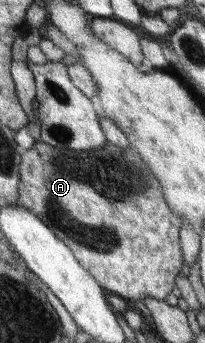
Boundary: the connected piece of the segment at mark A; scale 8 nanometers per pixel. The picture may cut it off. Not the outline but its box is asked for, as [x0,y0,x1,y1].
[19,140,185,301]

